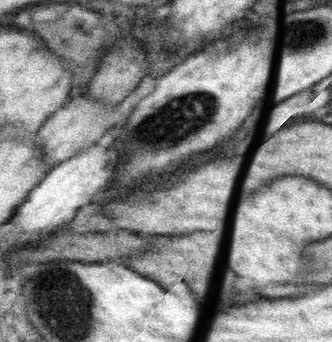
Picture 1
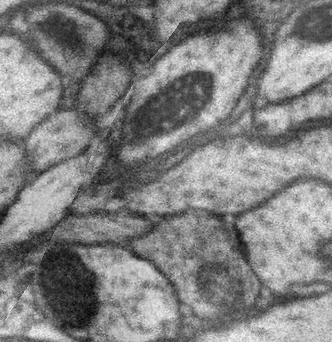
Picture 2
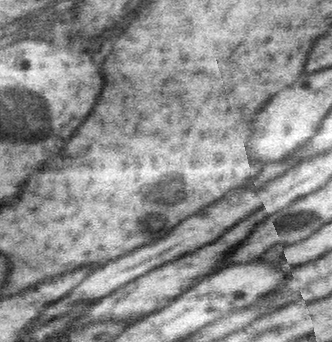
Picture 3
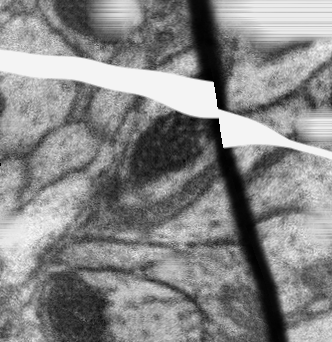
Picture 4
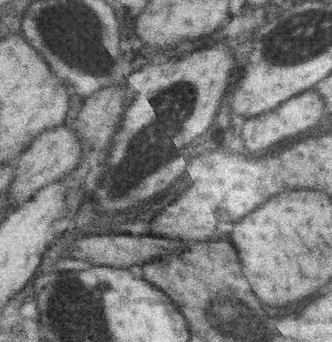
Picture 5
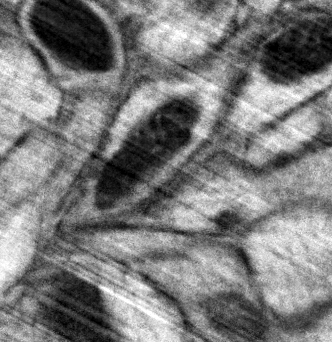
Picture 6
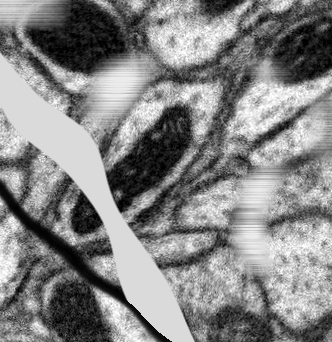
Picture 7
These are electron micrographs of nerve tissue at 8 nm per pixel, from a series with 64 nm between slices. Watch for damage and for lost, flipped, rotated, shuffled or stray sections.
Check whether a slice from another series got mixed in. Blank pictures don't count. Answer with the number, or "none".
3

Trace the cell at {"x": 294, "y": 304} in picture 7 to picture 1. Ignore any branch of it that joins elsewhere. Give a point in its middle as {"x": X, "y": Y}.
{"x": 264, "y": 232}

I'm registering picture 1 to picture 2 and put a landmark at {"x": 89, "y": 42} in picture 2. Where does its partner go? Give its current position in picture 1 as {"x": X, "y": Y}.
{"x": 99, "y": 42}

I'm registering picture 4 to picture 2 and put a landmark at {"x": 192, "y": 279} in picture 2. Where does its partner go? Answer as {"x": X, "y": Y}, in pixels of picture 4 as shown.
{"x": 211, "y": 293}

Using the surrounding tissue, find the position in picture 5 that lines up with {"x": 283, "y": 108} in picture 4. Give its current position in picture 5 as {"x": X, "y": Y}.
{"x": 299, "y": 100}

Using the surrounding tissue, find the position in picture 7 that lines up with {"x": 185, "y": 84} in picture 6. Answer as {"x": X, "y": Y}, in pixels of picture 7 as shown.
{"x": 190, "y": 85}

